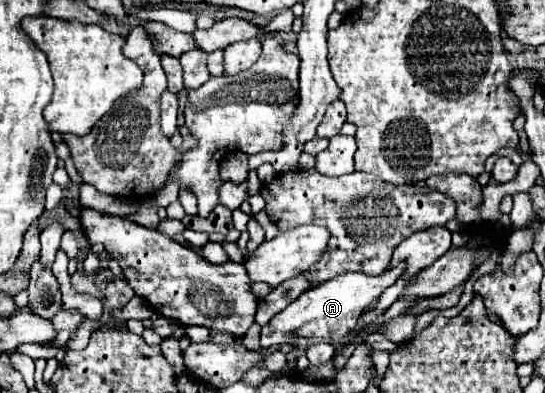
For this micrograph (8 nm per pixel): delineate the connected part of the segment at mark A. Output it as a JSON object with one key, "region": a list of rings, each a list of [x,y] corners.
{"region":[[[399,264],[397,268],[387,270],[379,276],[361,276],[361,272],[347,272],[345,276],[337,276],[337,280],[329,280],[317,288],[309,288],[295,302],[291,302],[285,310],[275,314],[269,320],[269,324],[261,328],[261,348],[269,350],[269,348],[283,346],[283,344],[291,344],[293,336],[299,336],[299,338],[315,336],[315,338],[321,338],[337,346],[341,338],[349,336],[355,330],[361,310],[369,306],[375,298],[379,298],[385,292],[385,288],[395,284],[399,274],[403,272],[403,266],[405,264]]]}

